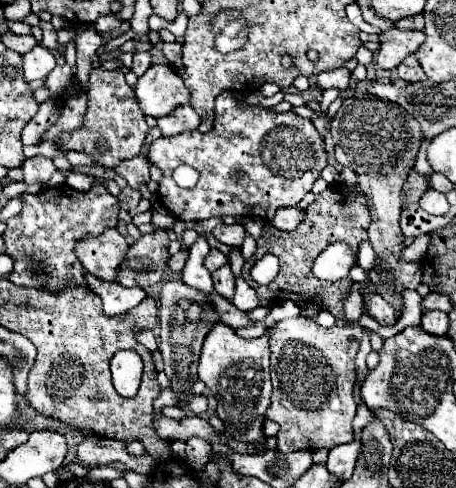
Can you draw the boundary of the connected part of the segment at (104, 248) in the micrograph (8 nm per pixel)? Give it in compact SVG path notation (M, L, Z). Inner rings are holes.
M108 230L98 238L76 244L76 256L88 274L100 280L116 282L118 268L128 252L128 242L118 230Z

